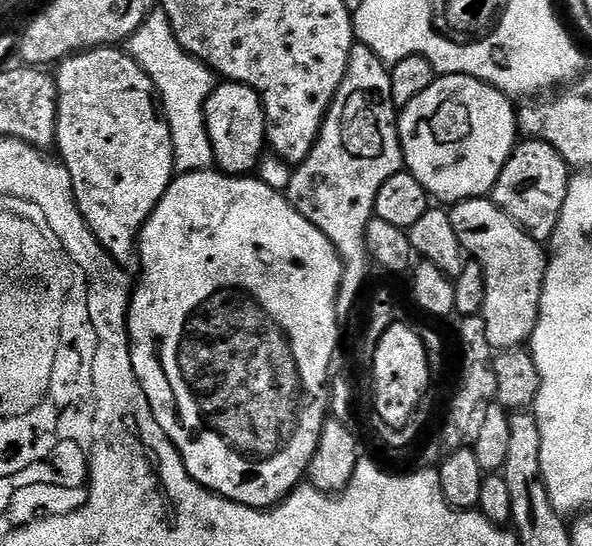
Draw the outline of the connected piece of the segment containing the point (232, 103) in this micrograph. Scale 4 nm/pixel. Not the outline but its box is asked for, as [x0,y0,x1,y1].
[204,81,266,176]

